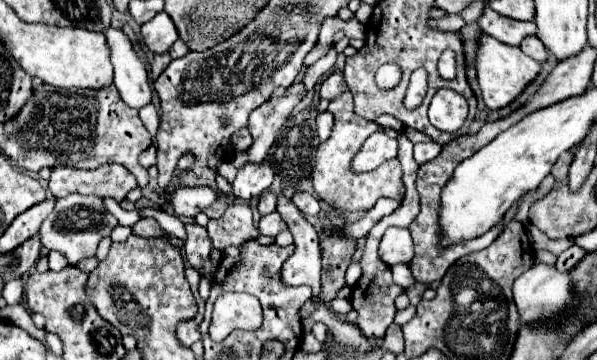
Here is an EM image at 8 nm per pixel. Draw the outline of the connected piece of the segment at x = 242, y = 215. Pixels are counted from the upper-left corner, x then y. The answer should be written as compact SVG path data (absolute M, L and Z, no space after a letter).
M239 202L229 206L221 218L211 219L207 232L213 248L220 251L225 250L227 244L243 244L243 240L257 236L257 228L253 226L251 218L251 208Z

